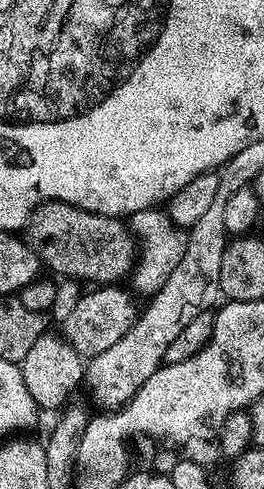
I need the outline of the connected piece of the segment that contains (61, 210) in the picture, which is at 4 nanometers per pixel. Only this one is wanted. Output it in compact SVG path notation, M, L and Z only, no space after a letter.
M46 200L43 204L40 205L39 208L36 209L35 212L32 213L32 219L28 221L26 225L26 233L28 232L28 236L26 235L26 243L29 248L31 248L32 253L40 260L41 265L45 269L48 268L55 274L57 277L65 278L65 277L73 277L75 280L79 280L81 282L87 282L87 280L93 280L91 283L96 286L112 286L115 285L123 275L124 277L131 271L132 265L138 255L138 244L134 239L127 223L123 219L117 218L115 216L103 216L102 214L98 214L97 212L87 212L86 210L82 210L78 206L74 206L73 204L67 204L66 202L62 202L61 200Z

